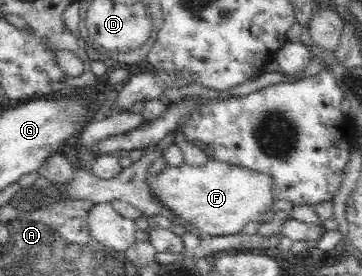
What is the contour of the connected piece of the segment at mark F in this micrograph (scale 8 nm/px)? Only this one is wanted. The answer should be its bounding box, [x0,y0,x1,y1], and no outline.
[148,140,276,236]

